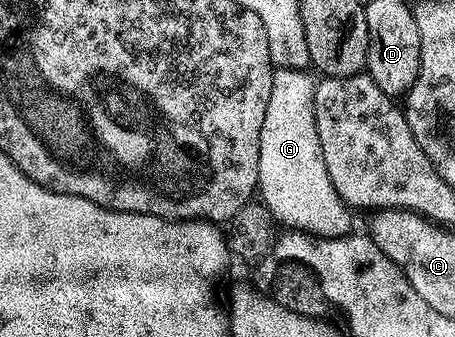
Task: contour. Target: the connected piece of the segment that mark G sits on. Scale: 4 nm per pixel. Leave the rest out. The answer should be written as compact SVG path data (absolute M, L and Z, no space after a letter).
M279 67L272 73L270 99L266 104L265 119L262 122L262 135L259 140L259 193L263 205L265 205L272 214L275 221L278 221L283 227L289 229L301 230L304 233L312 234L319 238L343 238L347 237L353 231L351 209L345 204L337 189L330 181L329 172L326 170L326 162L322 155L322 146L318 139L317 120L314 116L313 92L315 90L315 79L310 78L307 71L294 70L288 67Z

